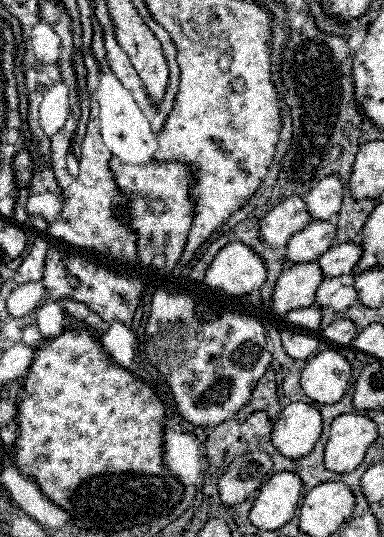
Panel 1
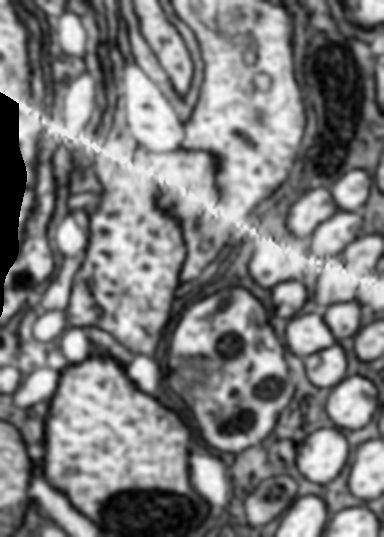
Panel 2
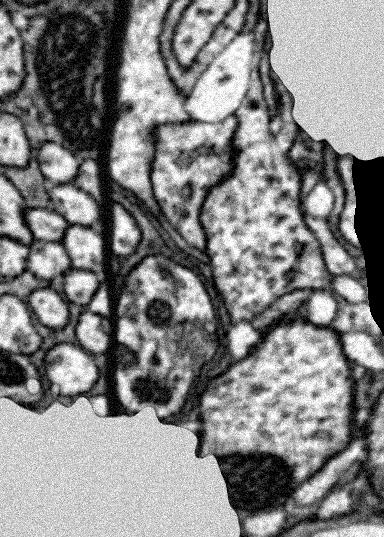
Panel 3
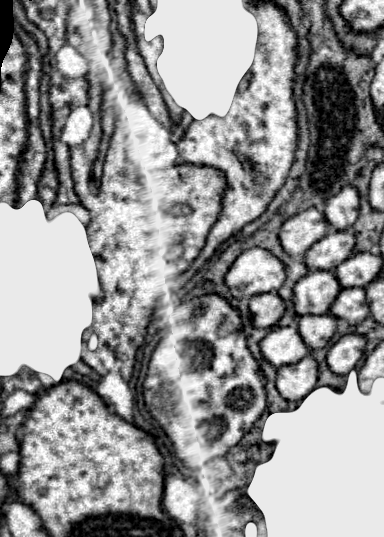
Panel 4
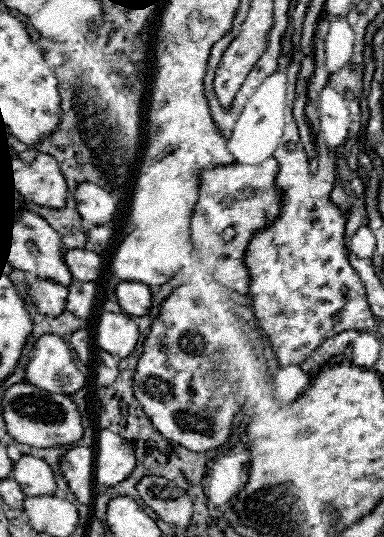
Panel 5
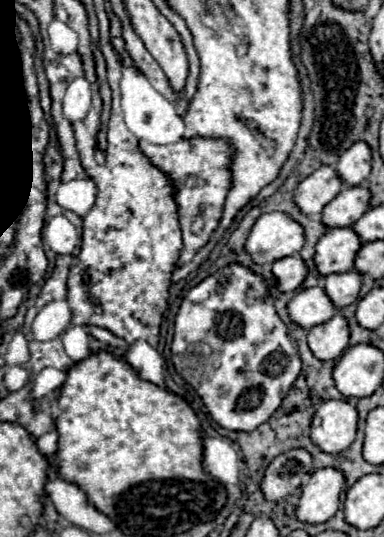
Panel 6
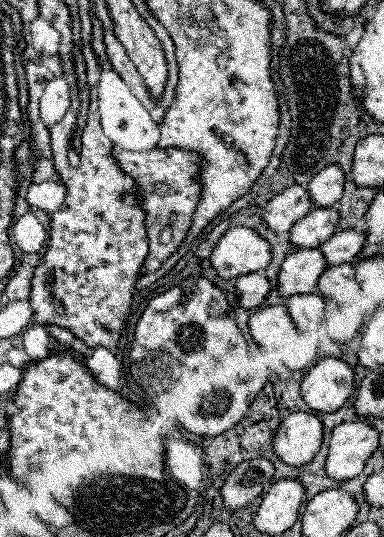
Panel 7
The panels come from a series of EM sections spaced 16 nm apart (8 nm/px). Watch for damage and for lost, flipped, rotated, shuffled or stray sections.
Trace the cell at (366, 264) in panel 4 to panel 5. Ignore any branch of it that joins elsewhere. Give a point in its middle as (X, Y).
(86, 267)

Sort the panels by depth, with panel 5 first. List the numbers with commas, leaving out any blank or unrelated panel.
5, 3, 2, 1, 7, 6, 4

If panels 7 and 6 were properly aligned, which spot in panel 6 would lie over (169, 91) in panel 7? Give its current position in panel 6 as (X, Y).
(190, 82)

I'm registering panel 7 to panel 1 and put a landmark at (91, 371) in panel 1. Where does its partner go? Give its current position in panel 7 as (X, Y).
(78, 391)

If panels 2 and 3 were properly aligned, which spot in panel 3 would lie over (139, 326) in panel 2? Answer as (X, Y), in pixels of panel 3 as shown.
(244, 291)

